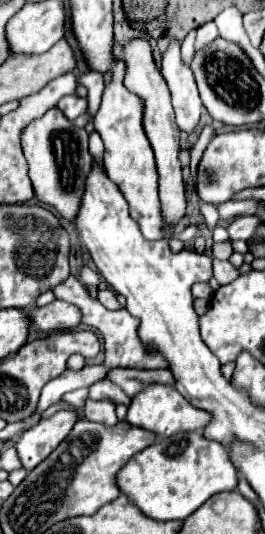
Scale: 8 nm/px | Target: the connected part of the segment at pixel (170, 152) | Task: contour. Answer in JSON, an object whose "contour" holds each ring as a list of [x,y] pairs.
{"contour":[[[134,39],[126,43],[126,51],[124,51],[124,61],[128,65],[128,73],[124,77],[124,85],[128,85],[128,89],[132,93],[136,93],[138,97],[144,99],[146,109],[144,109],[144,129],[146,129],[146,137],[154,149],[154,157],[156,157],[156,169],[158,169],[158,183],[160,183],[160,201],[164,207],[164,219],[168,221],[170,229],[186,215],[186,197],[184,197],[184,183],[182,183],[182,171],[180,171],[180,137],[178,137],[178,125],[174,121],[174,109],[170,103],[170,93],[168,93],[168,85],[164,81],[164,77],[160,75],[160,71],[154,65],[152,59],[152,49],[148,45],[148,41],[144,39]]]}

